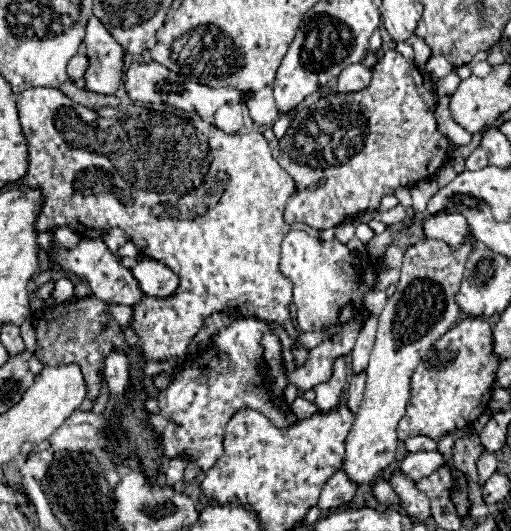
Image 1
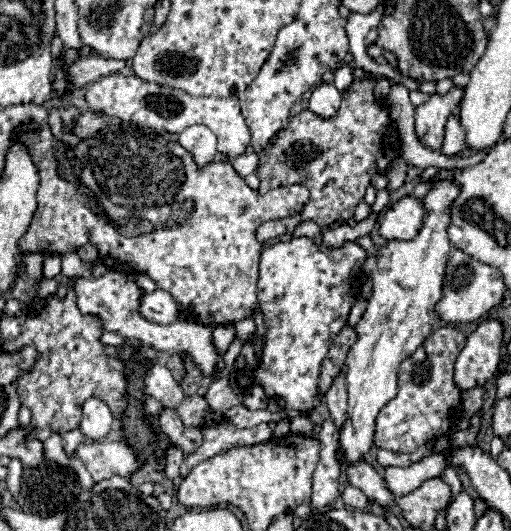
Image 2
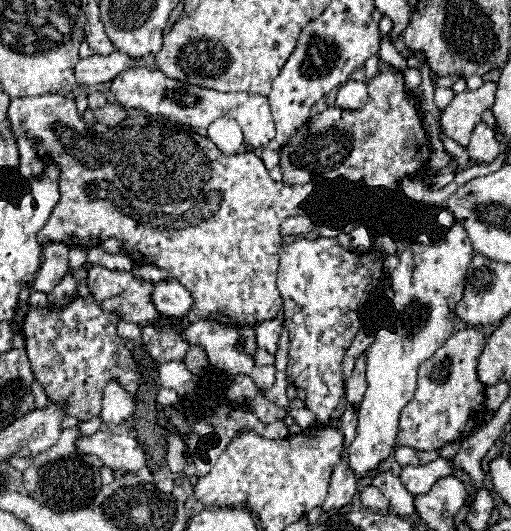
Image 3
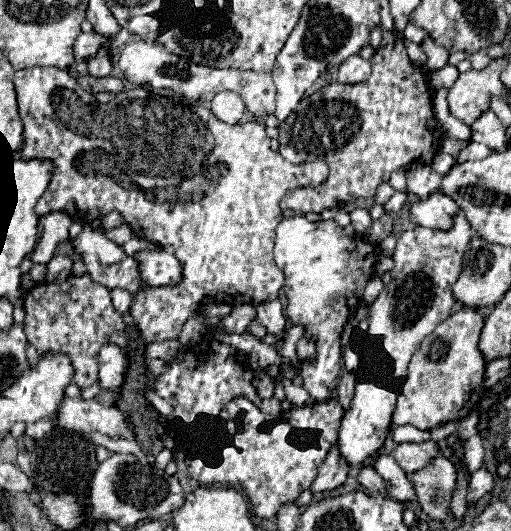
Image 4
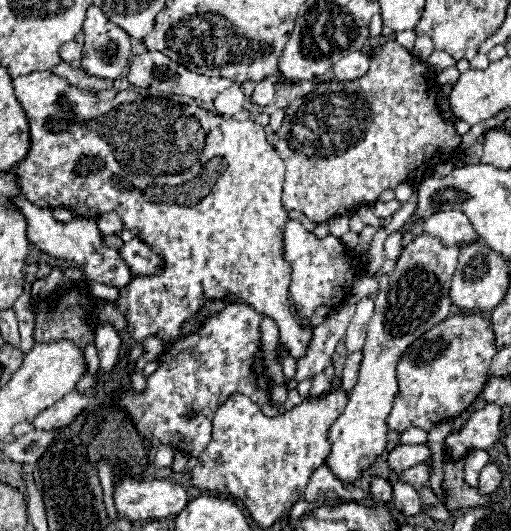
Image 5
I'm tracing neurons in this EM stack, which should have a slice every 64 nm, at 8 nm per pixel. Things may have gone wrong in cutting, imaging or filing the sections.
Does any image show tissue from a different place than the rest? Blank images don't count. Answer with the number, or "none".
none

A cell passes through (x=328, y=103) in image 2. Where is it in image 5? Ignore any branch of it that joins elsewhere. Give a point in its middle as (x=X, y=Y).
(x=356, y=66)

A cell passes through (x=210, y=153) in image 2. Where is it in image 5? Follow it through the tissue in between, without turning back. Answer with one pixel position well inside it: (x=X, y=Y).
(x=231, y=101)

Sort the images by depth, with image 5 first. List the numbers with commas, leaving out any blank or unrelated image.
5, 1, 4, 3, 2

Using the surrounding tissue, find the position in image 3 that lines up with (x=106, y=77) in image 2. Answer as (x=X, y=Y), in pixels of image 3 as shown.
(x=134, y=69)

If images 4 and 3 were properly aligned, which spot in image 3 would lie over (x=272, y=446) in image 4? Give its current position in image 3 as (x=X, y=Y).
(x=277, y=470)

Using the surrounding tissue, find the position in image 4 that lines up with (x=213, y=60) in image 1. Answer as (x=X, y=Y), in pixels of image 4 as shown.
(x=213, y=46)

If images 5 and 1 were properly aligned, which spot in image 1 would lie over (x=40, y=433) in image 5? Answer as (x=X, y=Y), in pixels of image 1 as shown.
(x=50, y=451)

